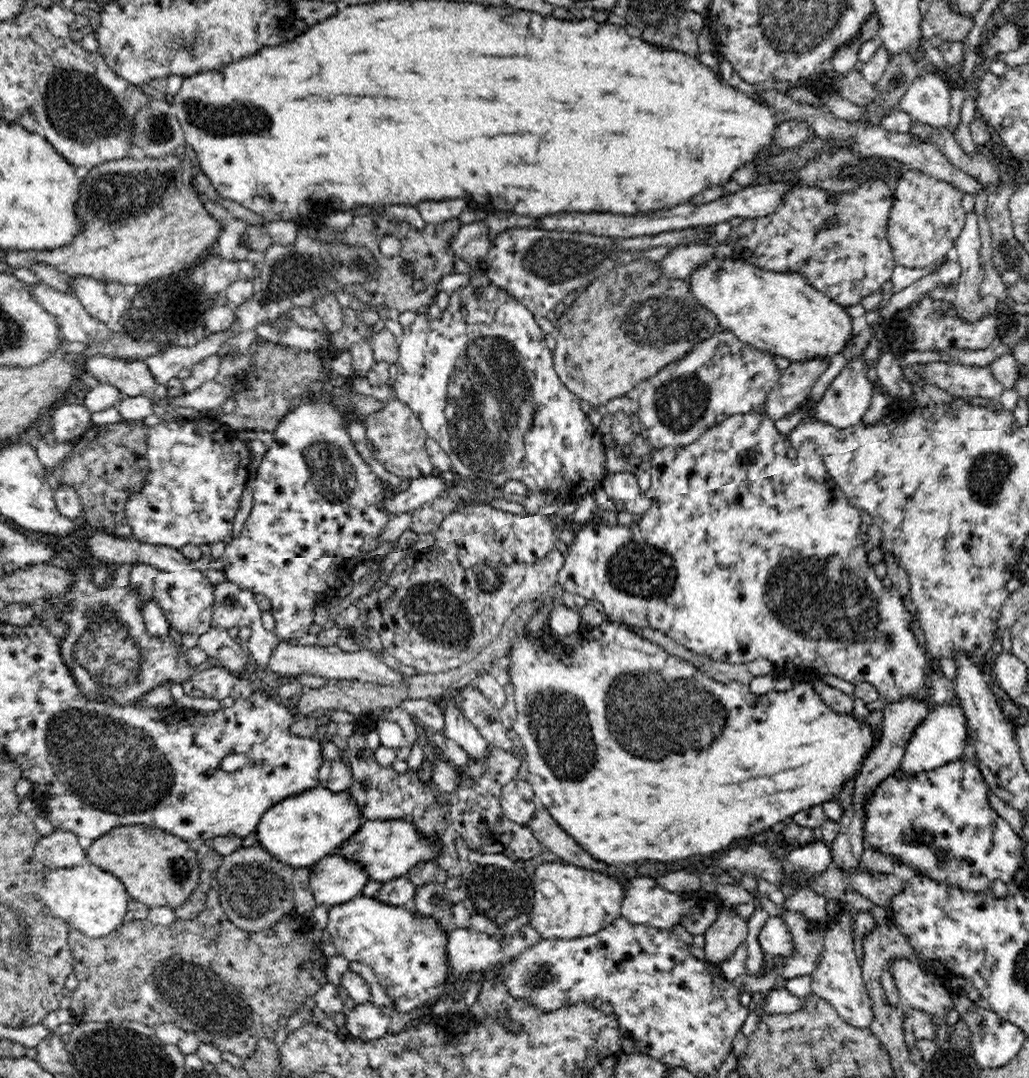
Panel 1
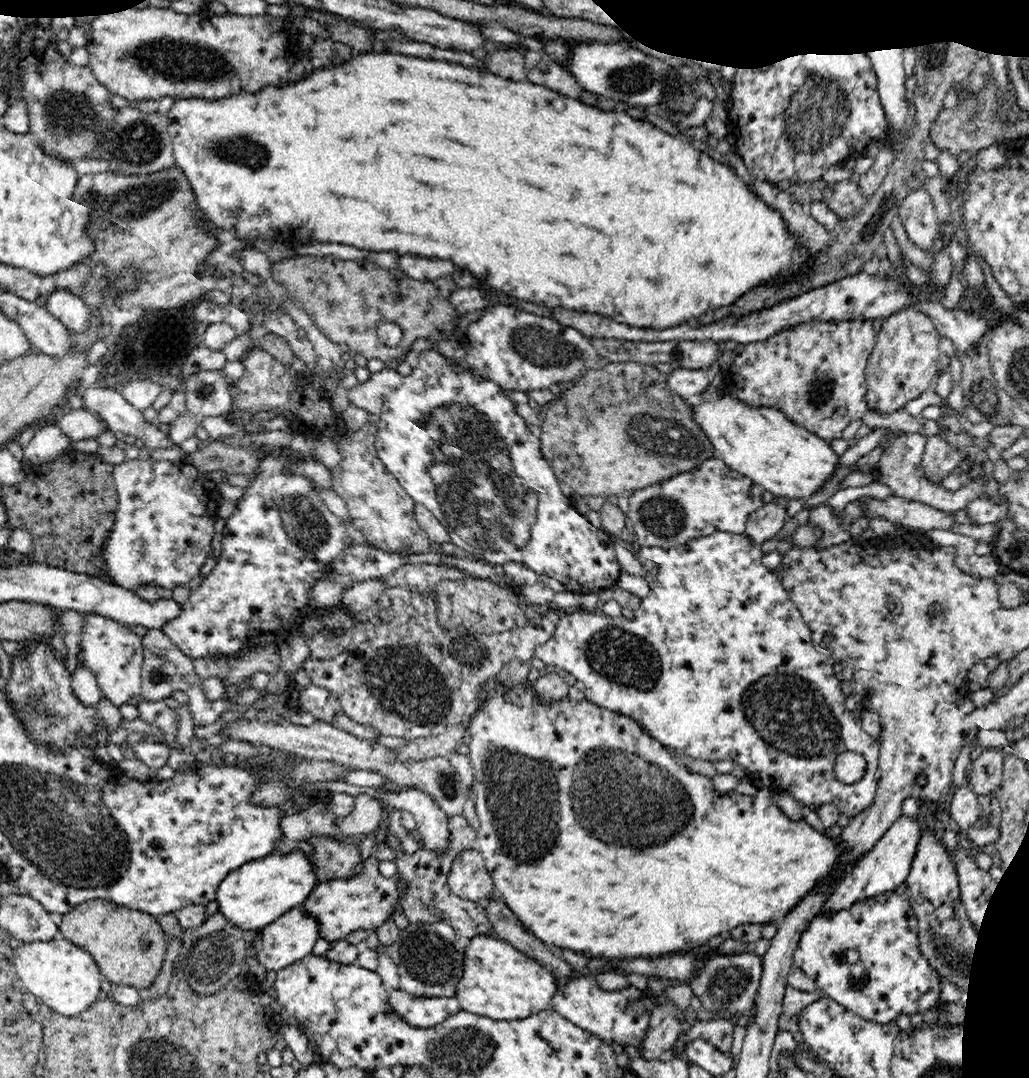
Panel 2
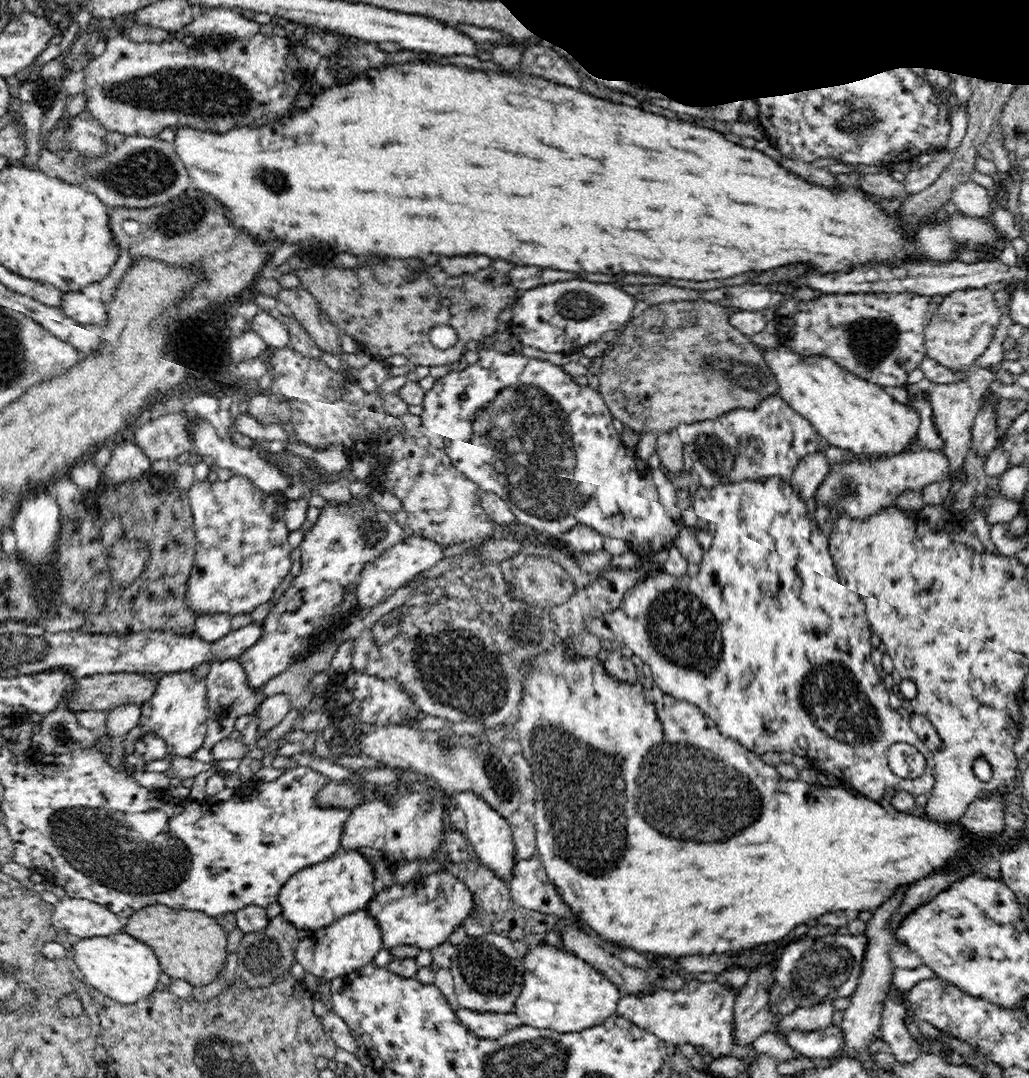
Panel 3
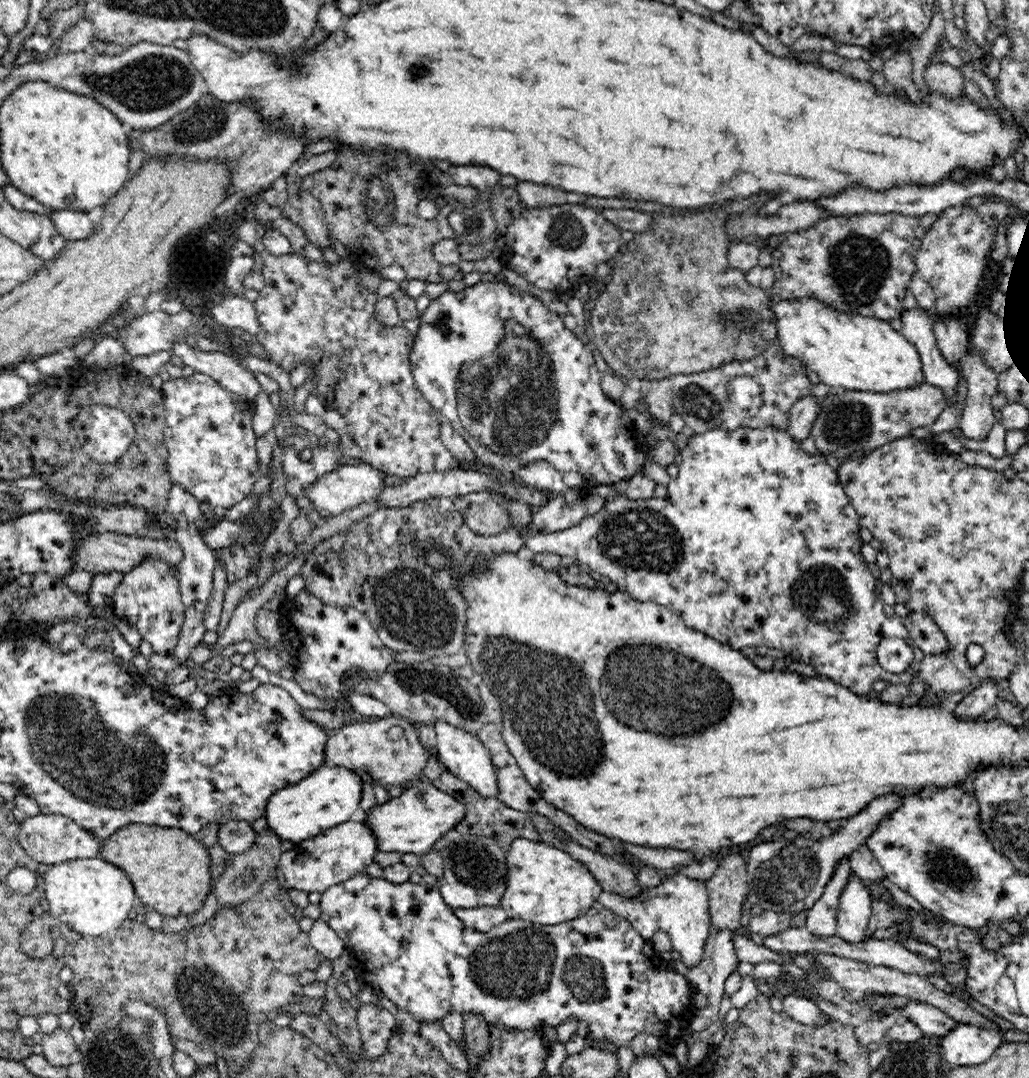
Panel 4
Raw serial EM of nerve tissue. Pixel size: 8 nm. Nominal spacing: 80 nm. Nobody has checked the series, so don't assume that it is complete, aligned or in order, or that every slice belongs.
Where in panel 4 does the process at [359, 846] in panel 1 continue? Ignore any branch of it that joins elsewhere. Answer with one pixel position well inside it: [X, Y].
[411, 824]

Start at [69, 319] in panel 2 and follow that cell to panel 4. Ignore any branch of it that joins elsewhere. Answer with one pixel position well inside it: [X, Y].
[72, 225]

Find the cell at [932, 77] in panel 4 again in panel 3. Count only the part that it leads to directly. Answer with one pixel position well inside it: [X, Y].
[974, 201]

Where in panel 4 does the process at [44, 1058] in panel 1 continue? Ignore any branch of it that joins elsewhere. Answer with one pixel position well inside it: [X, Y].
[58, 1046]

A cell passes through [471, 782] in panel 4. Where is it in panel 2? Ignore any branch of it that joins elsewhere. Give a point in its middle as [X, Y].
[432, 825]

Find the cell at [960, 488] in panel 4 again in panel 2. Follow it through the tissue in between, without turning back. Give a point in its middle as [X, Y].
[906, 624]

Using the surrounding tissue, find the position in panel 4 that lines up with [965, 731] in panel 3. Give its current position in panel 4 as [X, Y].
[961, 624]

